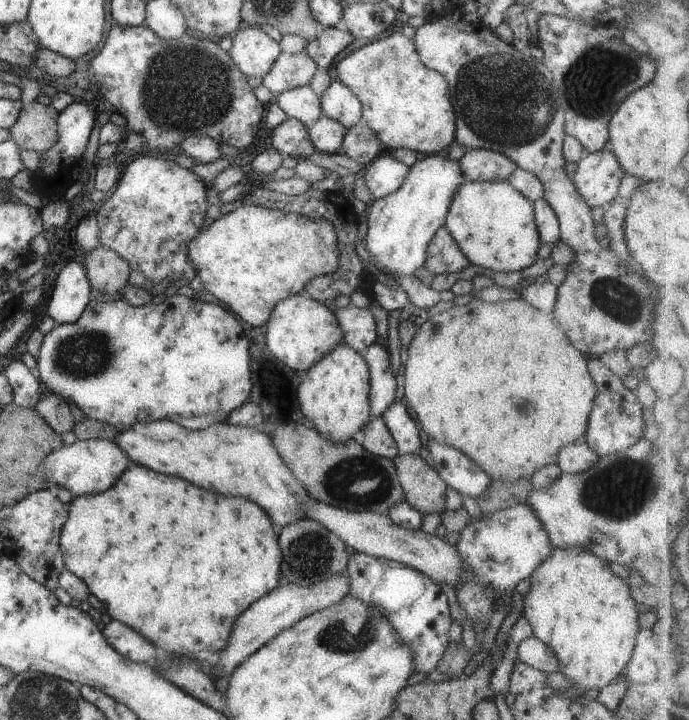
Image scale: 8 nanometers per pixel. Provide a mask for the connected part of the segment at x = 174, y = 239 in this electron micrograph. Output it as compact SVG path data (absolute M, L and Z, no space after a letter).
M138 156L123 171L114 194L94 213L101 245L122 256L132 270L143 272L149 285L158 284L164 279L194 279L196 272L188 258L188 242L208 224L206 183L184 166L183 161L175 163L158 156Z

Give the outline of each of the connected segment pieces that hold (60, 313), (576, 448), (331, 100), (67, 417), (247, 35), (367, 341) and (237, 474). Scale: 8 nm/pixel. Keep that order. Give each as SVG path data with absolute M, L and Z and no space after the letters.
M70 262L66 264L58 274L56 288L51 292L51 297L47 301L46 315L56 322L56 325L74 323L90 304L91 285L86 273L84 264Z
M576 442L560 450L557 466L561 473L574 475L590 470L598 462L600 462L600 457L586 442Z
M341 81L332 82L320 98L323 116L336 120L347 130L362 123L362 104Z
M49 390L43 393L35 410L57 434L71 432L74 428L75 419L71 407L58 394Z
M243 25L232 38L230 57L246 77L263 78L282 53L279 42L270 38L261 27Z
M348 304L345 308L334 310L333 314L344 332L343 343L360 355L376 342L378 338L376 322L369 309L360 309Z
M170 420L134 422L126 430L119 431L112 442L139 466L184 478L210 492L246 498L258 504L277 531L304 519L308 492L286 468L271 436L256 429L227 422L200 430L188 430Z

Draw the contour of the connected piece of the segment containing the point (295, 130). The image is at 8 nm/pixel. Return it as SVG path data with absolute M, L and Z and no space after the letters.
M294 118L284 120L272 130L272 146L283 158L290 156L297 160L309 158L315 150L307 127Z

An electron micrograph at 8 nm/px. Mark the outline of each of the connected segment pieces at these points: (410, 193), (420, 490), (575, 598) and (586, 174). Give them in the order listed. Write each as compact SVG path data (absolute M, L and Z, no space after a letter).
M444 155L425 156L409 168L410 174L407 174L406 180L402 182L402 186L388 194L380 200L372 200L365 210L365 215L368 222L368 232L364 238L363 244L366 246L370 256L376 260L376 266L383 274L386 274L390 279L394 279L394 274L400 276L412 276L418 268L425 266L427 262L427 249L430 242L433 240L436 232L444 227L446 216L452 202L454 192L458 190L458 186L462 184L465 179L460 170L458 161L451 160Z
M398 454L392 463L402 486L404 501L424 517L446 512L446 492L442 478L419 454Z
M553 548L552 554L530 576L530 591L523 598L521 616L530 623L533 637L554 652L558 658L558 672L569 679L571 688L587 688L588 694L592 695L625 674L636 646L636 636L641 630L638 618L642 602L636 581L619 578L612 572L610 564L588 550Z
M612 152L589 153L578 162L572 183L588 207L605 207L619 198L625 171Z

